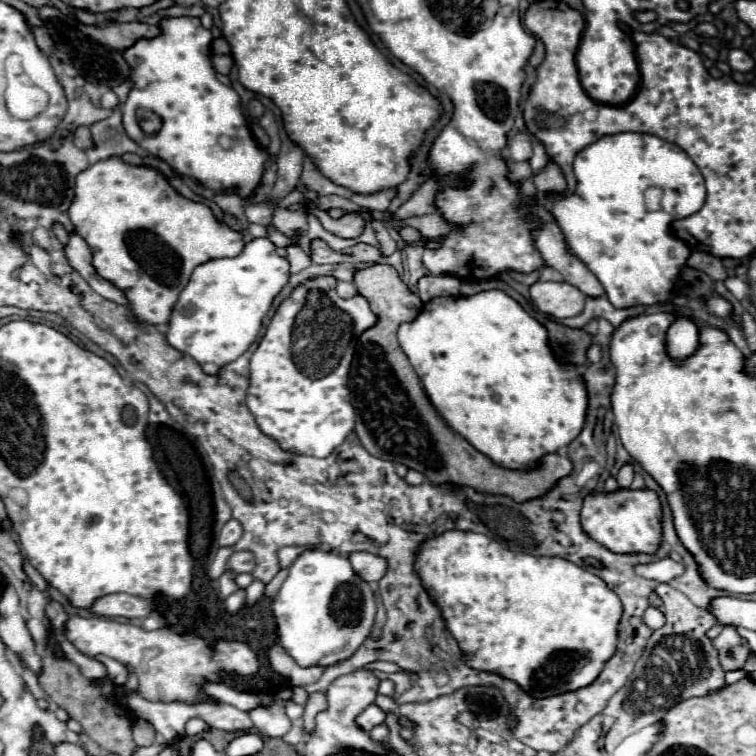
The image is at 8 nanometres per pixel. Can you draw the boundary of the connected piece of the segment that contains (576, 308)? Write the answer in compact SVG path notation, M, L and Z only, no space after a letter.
M535 282L531 286L531 300L535 306L553 316L553 318L569 318L577 316L585 306L585 294L579 294L575 286L567 282Z

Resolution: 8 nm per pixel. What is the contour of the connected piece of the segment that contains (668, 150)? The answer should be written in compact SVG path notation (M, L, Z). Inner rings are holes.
M623 132L603 136L589 148L583 148L573 162L573 170L577 176L575 194L553 196L549 206L565 234L569 250L579 256L585 266L601 280L611 304L617 308L627 308L673 298L673 286L679 280L679 268L687 262L689 248L669 234L669 226L673 220L685 218L703 206L705 182L699 168L675 144L669 144L651 134ZM647 188L661 188L661 210L649 212L645 208Z

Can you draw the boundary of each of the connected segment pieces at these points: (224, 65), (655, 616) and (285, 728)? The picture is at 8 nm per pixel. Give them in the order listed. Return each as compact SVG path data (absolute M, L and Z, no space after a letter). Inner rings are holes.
M213 56L213 66L219 74L229 74L231 66L233 66L233 58L231 56Z
M649 606L649 608L645 610L643 620L645 620L645 624L647 624L651 630L657 630L657 628L663 626L663 622L665 622L665 614L663 614L659 608Z
M273 696L271 704L259 706L249 712L253 726L263 734L263 736L283 736L291 730L291 720L287 718L283 710L283 698Z

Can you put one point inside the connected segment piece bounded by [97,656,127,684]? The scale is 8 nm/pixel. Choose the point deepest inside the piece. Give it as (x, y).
(116, 671)

